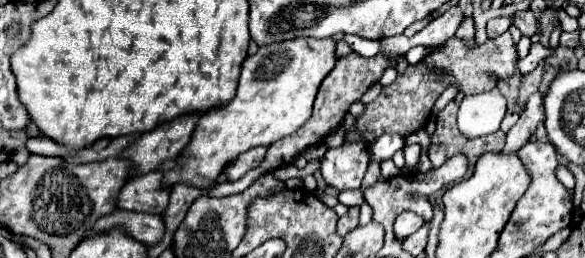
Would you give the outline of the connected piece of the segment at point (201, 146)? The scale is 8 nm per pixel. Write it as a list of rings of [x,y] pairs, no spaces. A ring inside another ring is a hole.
[[[297,37],[269,45],[269,49],[259,49],[247,57],[241,67],[235,97],[201,115],[191,143],[181,153],[183,167],[165,171],[163,183],[175,185],[185,181],[195,187],[211,187],[211,181],[225,165],[235,161],[237,155],[295,133],[311,117],[317,89],[337,63],[335,45],[333,37]]]

